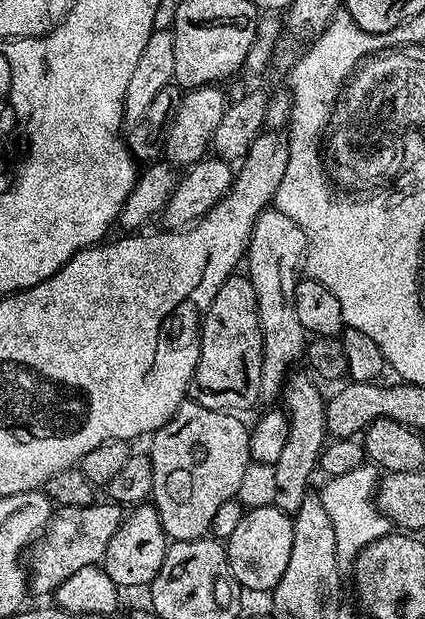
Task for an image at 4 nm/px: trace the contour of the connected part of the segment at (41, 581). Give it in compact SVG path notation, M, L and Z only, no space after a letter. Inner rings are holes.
M97 502L81 508L60 508L31 549L31 591L55 593L56 588L62 586L70 574L82 570L82 566L100 564L106 554L106 546L110 546L110 538L114 538L125 515L125 509L115 502Z

